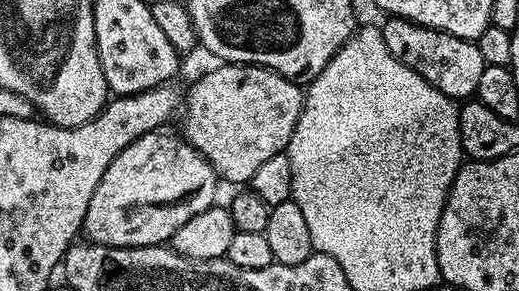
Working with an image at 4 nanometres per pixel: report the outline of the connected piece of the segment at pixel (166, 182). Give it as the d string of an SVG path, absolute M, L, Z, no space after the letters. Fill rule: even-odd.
M163 131L147 132L139 136L110 166L106 174L102 174L102 182L98 182L98 190L94 190L94 198L90 198L90 206L86 206L86 218L82 232L93 244L114 246L115 248L150 248L171 241L173 234L180 226L186 226L190 218L202 214L202 210L213 207L216 200L216 171L206 162L206 158L187 140L176 136L163 136Z

